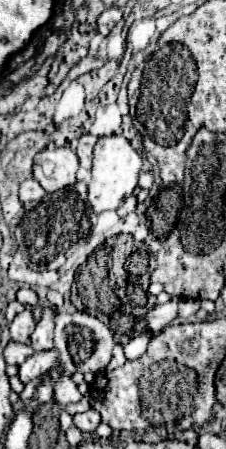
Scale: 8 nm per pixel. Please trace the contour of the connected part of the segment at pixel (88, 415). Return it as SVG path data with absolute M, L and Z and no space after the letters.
M88 409L86 413L78 413L74 415L74 425L82 431L82 433L92 433L98 425L100 425L100 413L96 413L94 409Z

